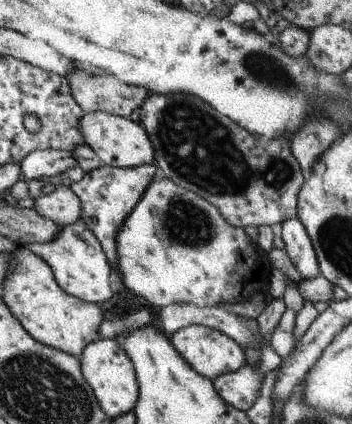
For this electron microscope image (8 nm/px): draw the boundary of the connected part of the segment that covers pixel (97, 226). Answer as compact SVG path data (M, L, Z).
M144 163L128 168L112 168L100 164L99 167L84 173L80 180L69 186L81 204L79 218L85 222L87 229L92 231L92 234L97 238L112 268L112 285L114 286L115 297L119 297L122 302L124 302L126 290L115 270L115 234L116 231L119 231L120 225L123 224L128 213L140 200L146 187L154 180L154 165Z

